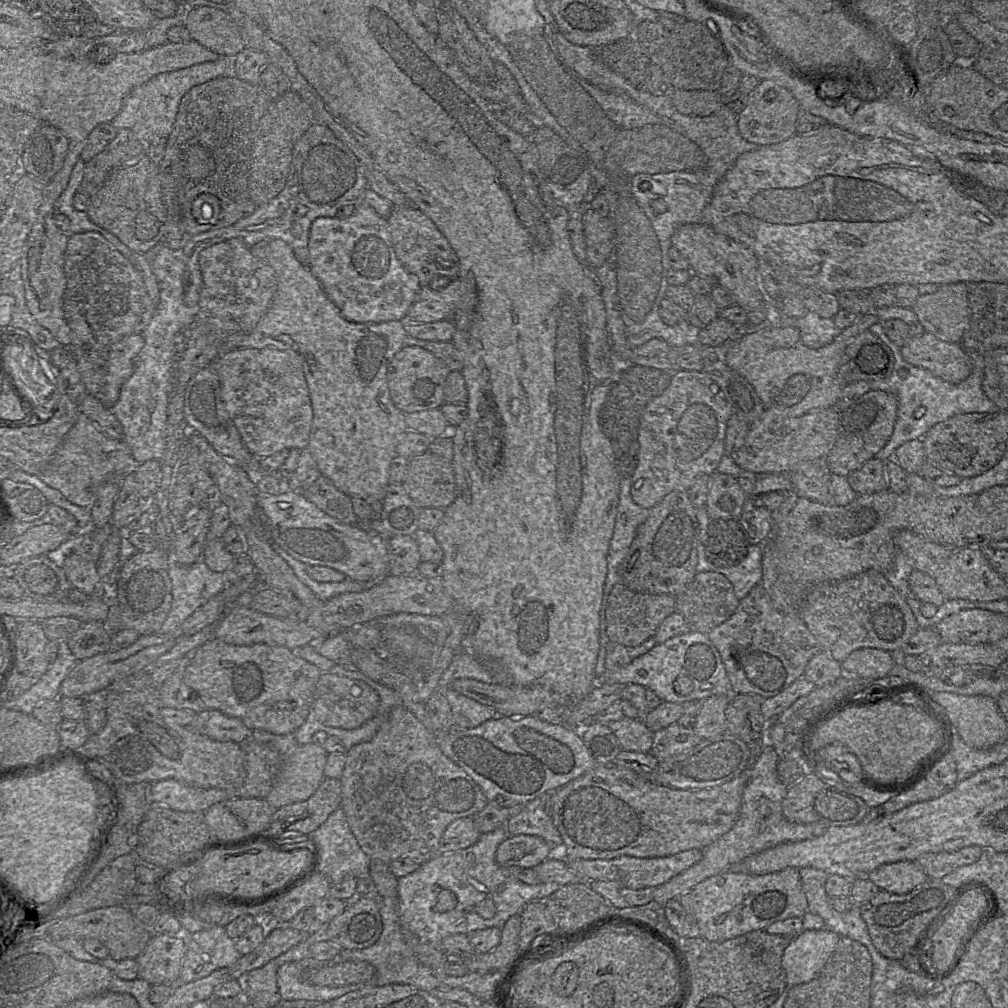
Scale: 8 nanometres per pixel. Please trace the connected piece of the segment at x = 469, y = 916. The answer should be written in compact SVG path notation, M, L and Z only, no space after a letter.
M505 825L481 833L472 846L443 853L420 864L420 867L398 878L398 916L401 929L417 935L434 947L454 934L469 934L490 927L502 928L507 920L534 900L545 900L561 885L556 882L530 885L512 876L508 868L500 867L495 854L509 834Z

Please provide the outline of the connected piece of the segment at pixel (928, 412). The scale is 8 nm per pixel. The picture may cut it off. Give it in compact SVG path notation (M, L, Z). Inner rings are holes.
M883 323L873 324L869 330L875 334L893 353L893 370L889 377L870 382L871 390L880 390L894 395L897 399L897 418L893 433L886 445L876 454L876 458L887 462L893 459L895 450L910 440L922 439L926 432L934 425L947 419L967 413L993 413L1000 411L998 407L985 395L982 390L984 372L984 358L981 354L966 350L972 357L972 373L958 384L948 383L930 373L928 370L916 367L906 362L900 348L893 344L883 331ZM900 369L906 369L908 375L901 378Z

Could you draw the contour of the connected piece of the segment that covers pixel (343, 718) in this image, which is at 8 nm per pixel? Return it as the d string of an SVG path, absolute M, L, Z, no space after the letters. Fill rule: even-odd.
M322 673L314 693L312 710L321 724L327 727L352 730L372 719L379 704L378 693L365 682L336 674Z

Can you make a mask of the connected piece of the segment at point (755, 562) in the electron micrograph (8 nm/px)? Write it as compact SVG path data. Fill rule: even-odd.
M702 542L697 548L696 571L714 572L726 577L731 583L735 596L743 599L749 591L761 581L762 576L762 545L750 545L744 559L729 568L717 568L707 561Z

